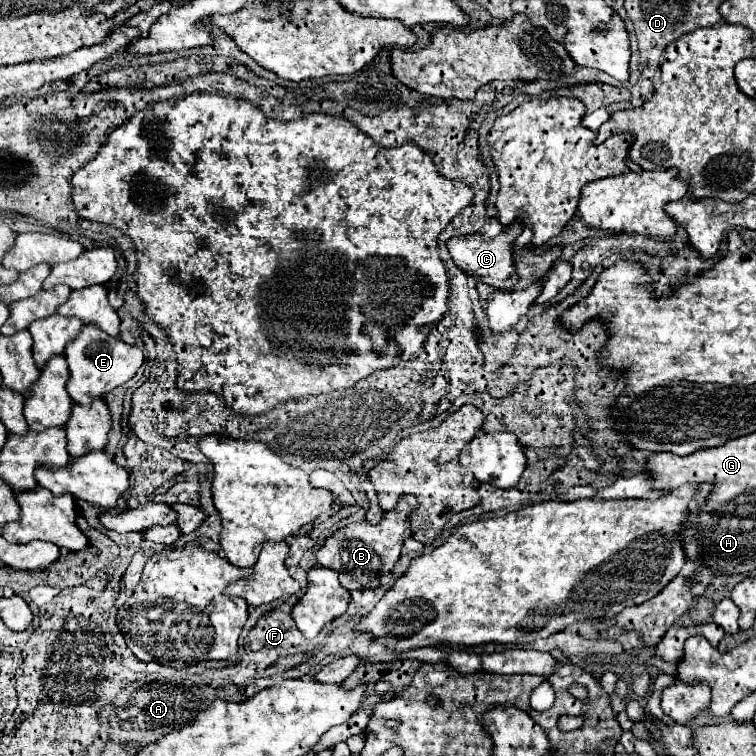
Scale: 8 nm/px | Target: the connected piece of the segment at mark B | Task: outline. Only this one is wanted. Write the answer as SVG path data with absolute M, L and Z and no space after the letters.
M404 495L398 503L398 509L388 511L380 525L370 525L368 521L352 523L344 529L332 533L326 543L314 551L318 563L328 569L336 569L340 573L340 583L348 591L368 589L370 585L380 585L380 577L388 575L396 561L400 559L400 551L404 539L412 536L410 513L418 507L418 499L414 495Z

